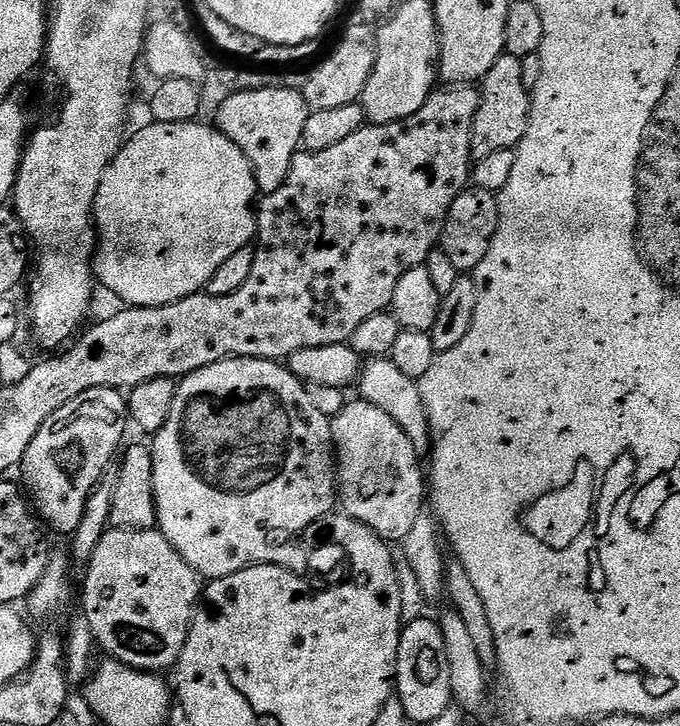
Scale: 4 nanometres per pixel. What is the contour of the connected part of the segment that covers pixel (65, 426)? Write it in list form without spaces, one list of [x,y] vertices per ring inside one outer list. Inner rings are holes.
[[[94,387],[56,410],[42,424],[18,465],[23,489],[39,519],[65,536],[76,532],[88,496],[101,483],[128,429],[127,399],[117,388]],[[96,405],[102,406],[102,413]]]

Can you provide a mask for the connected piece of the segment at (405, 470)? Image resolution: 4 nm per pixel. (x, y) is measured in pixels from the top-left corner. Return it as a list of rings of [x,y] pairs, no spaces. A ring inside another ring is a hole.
[[[356,398],[345,403],[338,415],[331,417],[332,446],[338,485],[338,504],[343,515],[362,522],[374,534],[389,542],[403,542],[410,533],[417,531],[420,511],[426,508],[426,472],[418,461],[418,453],[412,449],[406,434],[378,406]]]

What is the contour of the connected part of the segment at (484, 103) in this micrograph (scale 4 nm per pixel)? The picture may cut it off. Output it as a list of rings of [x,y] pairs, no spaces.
[[[507,54],[500,56],[494,66],[479,81],[480,101],[478,112],[474,114],[472,127],[472,159],[487,158],[497,150],[515,149],[522,142],[528,125],[528,115],[532,109],[530,89],[522,86],[522,59]]]

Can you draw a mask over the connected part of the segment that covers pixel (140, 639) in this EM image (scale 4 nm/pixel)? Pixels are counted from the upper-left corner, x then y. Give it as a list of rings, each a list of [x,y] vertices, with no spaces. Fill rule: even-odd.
[[[109,527],[98,546],[94,546],[94,554],[86,562],[86,568],[82,620],[89,624],[95,643],[100,648],[104,647],[111,659],[140,672],[164,674],[167,668],[168,671],[175,669],[182,646],[186,646],[192,618],[202,600],[201,577],[181,558],[178,550],[174,550],[174,546],[170,546],[156,528],[134,530]]]

